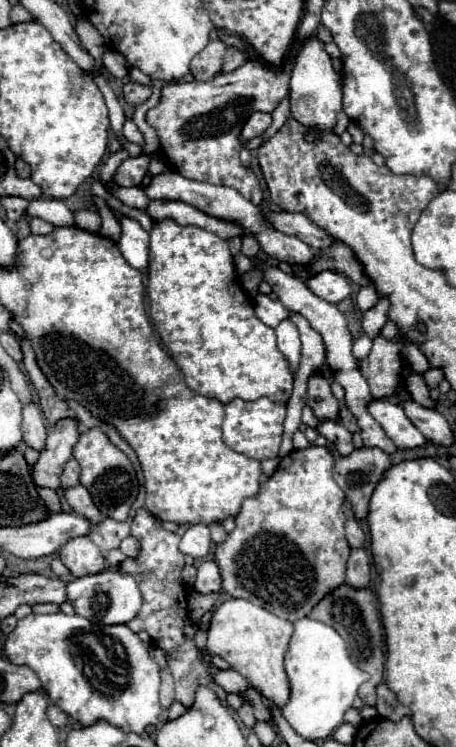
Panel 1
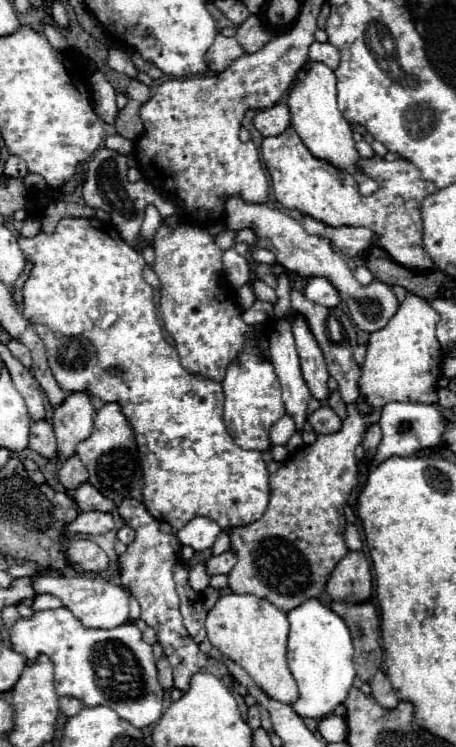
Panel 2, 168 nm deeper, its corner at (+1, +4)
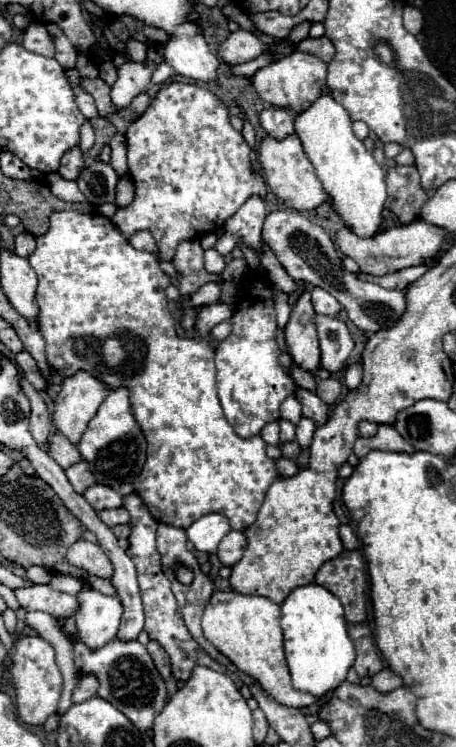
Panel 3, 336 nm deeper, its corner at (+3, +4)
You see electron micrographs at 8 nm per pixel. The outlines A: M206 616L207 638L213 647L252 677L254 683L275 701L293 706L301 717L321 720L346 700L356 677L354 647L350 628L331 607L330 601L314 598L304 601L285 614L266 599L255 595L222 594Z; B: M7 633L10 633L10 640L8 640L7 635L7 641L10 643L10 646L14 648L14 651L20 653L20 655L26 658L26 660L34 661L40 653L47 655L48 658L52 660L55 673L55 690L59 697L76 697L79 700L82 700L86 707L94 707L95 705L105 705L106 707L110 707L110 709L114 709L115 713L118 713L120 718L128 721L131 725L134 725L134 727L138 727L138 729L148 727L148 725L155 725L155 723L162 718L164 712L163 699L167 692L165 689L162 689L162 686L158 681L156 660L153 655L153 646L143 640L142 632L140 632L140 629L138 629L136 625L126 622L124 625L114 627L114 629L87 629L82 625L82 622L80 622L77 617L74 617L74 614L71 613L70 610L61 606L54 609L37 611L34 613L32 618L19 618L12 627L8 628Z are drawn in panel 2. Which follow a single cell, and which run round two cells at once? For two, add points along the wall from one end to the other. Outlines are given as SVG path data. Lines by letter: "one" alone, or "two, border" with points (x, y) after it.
A: two, border (287, 614), (286, 662), (298, 689), (298, 698), (293, 705)
B: one

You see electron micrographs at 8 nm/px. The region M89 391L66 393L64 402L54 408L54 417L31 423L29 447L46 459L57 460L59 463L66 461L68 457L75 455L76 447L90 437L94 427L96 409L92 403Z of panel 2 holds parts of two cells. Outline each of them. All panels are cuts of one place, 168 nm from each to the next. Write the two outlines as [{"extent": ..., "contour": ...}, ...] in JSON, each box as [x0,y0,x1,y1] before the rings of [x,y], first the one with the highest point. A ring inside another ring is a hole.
[{"extent":[49,391,96,463],"contour":[[[89,391],[66,393],[64,402],[53,409],[54,417],[49,417],[57,440],[59,463],[75,455],[76,447],[92,434],[96,409],[90,399]]]},{"extent":[29,419,57,460],"contour":[[[50,419],[31,423],[29,447],[46,459],[57,460],[57,440]]]}]

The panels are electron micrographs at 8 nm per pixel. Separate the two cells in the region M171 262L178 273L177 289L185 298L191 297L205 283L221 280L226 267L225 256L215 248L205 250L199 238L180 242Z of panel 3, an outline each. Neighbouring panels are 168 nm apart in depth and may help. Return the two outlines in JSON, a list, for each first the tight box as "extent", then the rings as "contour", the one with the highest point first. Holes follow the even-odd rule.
[{"extent":[171,239,221,297],"contour":[[[187,239],[177,245],[171,260],[178,273],[175,280],[177,289],[183,297],[191,297],[200,287],[210,281],[221,280],[221,274],[211,274],[204,268],[205,249],[196,239]]]},{"extent":[204,248,226,274],"contour":[[[215,248],[205,250],[204,268],[211,274],[221,274],[226,267],[225,256],[218,253]]]}]

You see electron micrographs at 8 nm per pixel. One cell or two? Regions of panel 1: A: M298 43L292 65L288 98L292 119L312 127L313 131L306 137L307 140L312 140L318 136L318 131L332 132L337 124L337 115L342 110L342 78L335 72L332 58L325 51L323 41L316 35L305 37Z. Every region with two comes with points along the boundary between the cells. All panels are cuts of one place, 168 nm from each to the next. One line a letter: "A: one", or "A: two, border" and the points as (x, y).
A: one

